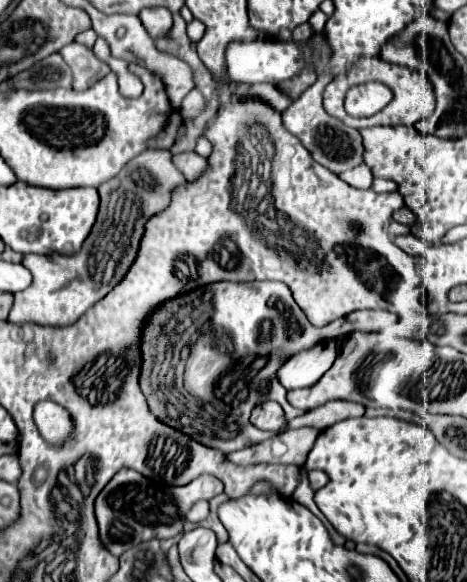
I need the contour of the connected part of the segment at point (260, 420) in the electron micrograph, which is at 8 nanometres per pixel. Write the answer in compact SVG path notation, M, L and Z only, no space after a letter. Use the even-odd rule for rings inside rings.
M264 401L264 403L258 403L252 411L252 417L250 417L250 423L258 429L266 429L266 431L280 431L284 425L286 425L286 419L284 419L284 411L278 403L274 401Z

